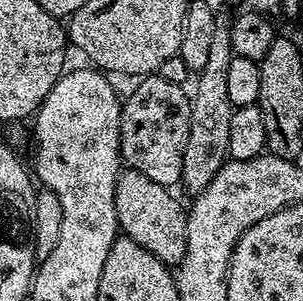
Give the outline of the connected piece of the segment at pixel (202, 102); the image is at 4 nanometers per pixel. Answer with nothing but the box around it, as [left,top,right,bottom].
[180,25,234,193]

